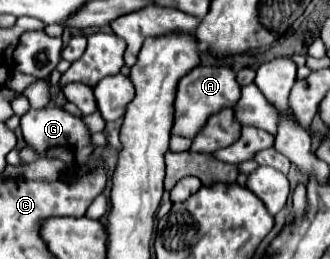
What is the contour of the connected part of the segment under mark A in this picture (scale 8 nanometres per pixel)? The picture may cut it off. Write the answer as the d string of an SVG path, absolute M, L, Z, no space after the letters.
M196 66L192 68L176 88L174 100L174 126L172 134L194 138L196 132L204 126L206 118L212 112L218 112L224 106L234 106L240 98L240 86L236 82L236 72L226 66Z

